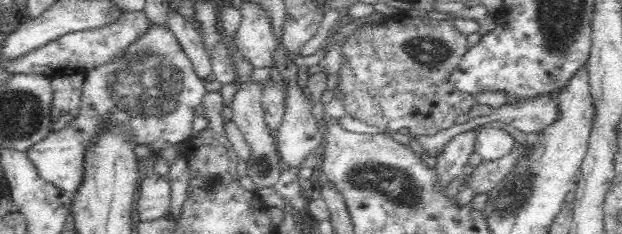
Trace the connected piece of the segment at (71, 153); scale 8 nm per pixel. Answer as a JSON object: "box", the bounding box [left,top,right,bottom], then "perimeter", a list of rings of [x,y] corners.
{"box":[26,21,206,195],"perimeter":[[[149,21],[148,24],[145,25],[145,31],[141,33],[140,36],[137,37],[136,40],[132,41],[129,45],[129,47],[125,47],[125,51],[121,52],[120,56],[114,56],[112,60],[109,61],[109,63],[102,64],[99,67],[94,67],[93,69],[88,69],[84,72],[85,79],[83,81],[83,87],[82,87],[82,92],[80,95],[80,106],[77,109],[76,115],[72,117],[68,121],[68,124],[66,127],[62,127],[58,129],[58,131],[52,131],[46,139],[43,139],[42,141],[39,141],[38,143],[35,143],[34,146],[31,147],[30,150],[26,151],[26,155],[29,157],[29,161],[36,167],[36,170],[38,171],[38,174],[48,183],[48,185],[56,186],[59,187],[62,191],[66,191],[74,195],[74,193],[77,191],[77,189],[80,187],[80,184],[84,181],[84,175],[88,173],[88,153],[91,153],[91,147],[95,146],[99,139],[104,135],[104,134],[116,134],[116,137],[120,138],[121,141],[128,142],[128,145],[132,145],[132,147],[135,147],[136,145],[148,145],[151,150],[150,152],[154,152],[155,154],[159,155],[158,153],[155,152],[156,149],[166,149],[168,145],[178,145],[178,143],[182,143],[182,141],[186,141],[190,136],[195,135],[195,131],[192,130],[192,121],[194,119],[194,115],[196,115],[195,109],[199,106],[202,106],[202,102],[204,101],[204,95],[206,95],[206,89],[204,89],[204,81],[195,73],[193,64],[189,61],[189,58],[186,56],[186,53],[184,52],[184,49],[179,45],[179,41],[176,38],[176,35],[174,32],[172,32],[171,25],[156,25],[156,23],[151,23]]]}

